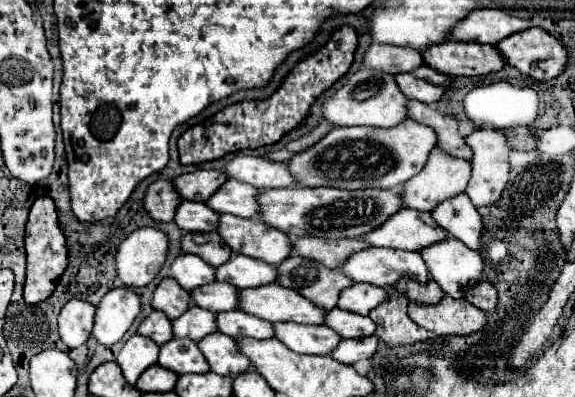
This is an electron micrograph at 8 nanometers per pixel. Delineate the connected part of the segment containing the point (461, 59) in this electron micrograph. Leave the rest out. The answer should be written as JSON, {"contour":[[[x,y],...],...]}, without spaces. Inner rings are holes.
{"contour":[[[443,41],[421,51],[427,67],[449,77],[487,75],[503,69],[505,61],[493,45]]]}

